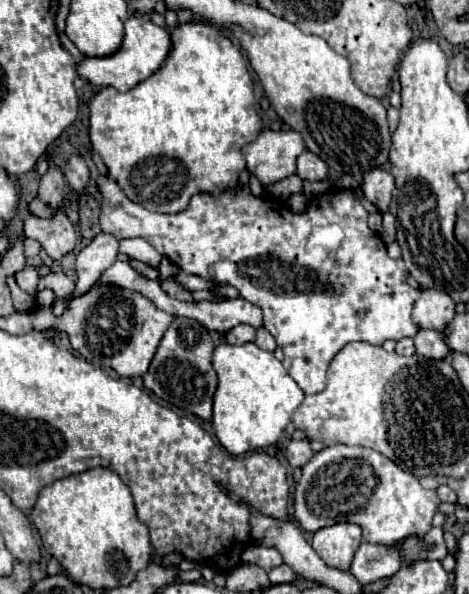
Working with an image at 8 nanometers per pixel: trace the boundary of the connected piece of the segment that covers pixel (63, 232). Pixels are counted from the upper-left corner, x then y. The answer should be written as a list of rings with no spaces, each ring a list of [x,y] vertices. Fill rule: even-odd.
[[[57,211],[51,221],[41,221],[37,217],[25,219],[25,237],[37,239],[53,259],[61,259],[73,251],[77,243],[77,231],[69,217],[61,211]]]

